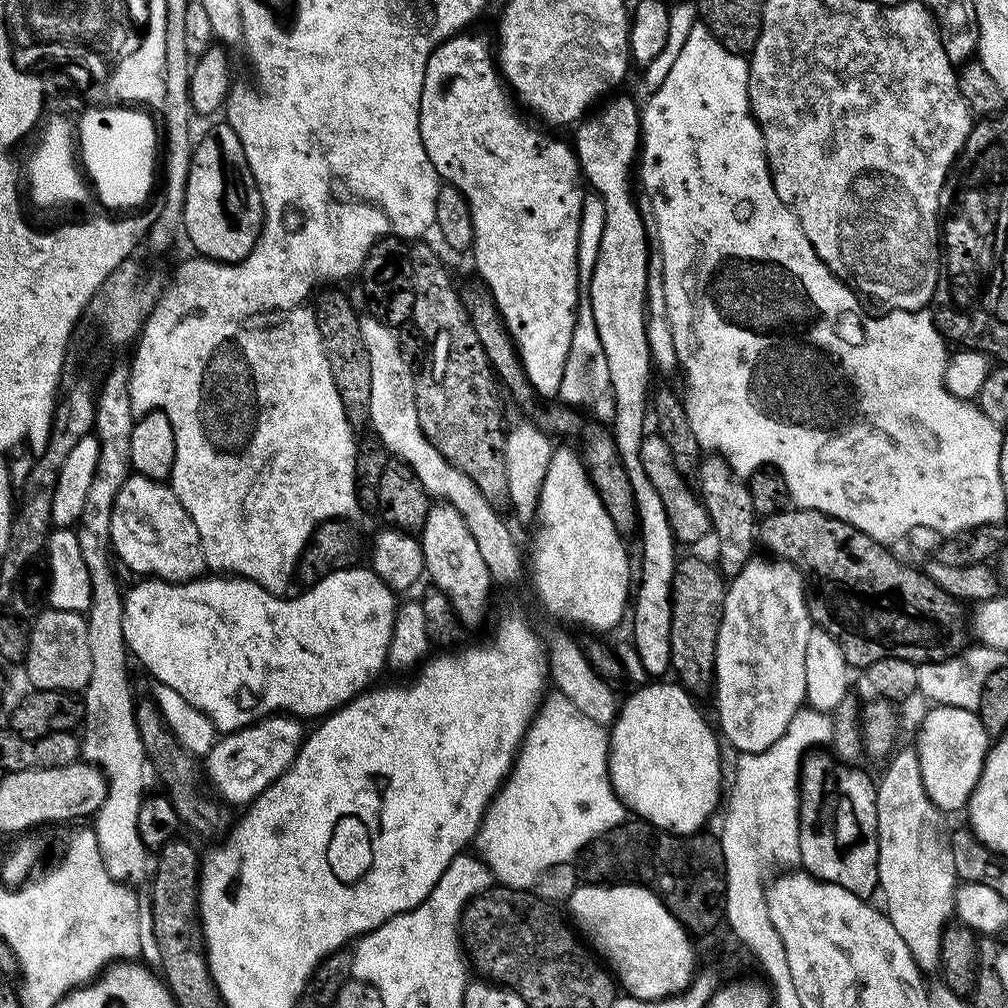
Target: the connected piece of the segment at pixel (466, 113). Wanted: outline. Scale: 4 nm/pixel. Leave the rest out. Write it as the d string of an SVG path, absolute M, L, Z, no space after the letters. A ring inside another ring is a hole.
M472 30L457 32L455 36L442 41L430 54L426 62L426 74L422 82L422 98L420 99L420 133L422 146L426 146L426 154L434 166L437 176L446 184L453 184L470 206L470 218L474 222L474 238L470 249L470 256L476 259L476 268L480 271L479 279L488 293L494 298L496 309L504 319L504 325L512 336L516 352L528 376L537 397L552 398L557 395L562 383L563 370L566 367L567 355L570 354L571 336L574 334L577 317L577 304L579 302L578 270L576 269L576 251L578 250L579 218L582 216L582 204L585 189L582 185L582 173L573 145L566 139L555 140L552 136L540 136L536 128L531 128L520 117L520 112L515 108L513 97L502 79L500 69L494 59L494 48L484 36L475 36Z

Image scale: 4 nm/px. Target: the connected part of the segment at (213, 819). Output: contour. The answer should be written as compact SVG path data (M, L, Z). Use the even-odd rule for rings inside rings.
M141 699L136 705L136 725L140 727L145 757L150 761L151 767L152 764L156 767L157 774L164 779L164 784L168 787L166 795L172 801L174 810L180 815L181 821L187 827L189 824L196 832L205 832L208 836L217 835L216 837L227 833L230 828L229 809L219 799L200 792L206 788L202 779L201 761L180 745L180 741L162 719L159 707L151 699L148 700Z

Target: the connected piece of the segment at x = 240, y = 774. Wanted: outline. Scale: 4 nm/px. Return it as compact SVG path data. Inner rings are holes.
M273 714L249 728L221 735L206 757L206 780L216 787L215 795L228 806L247 806L256 800L294 762L306 735L300 724L295 716Z

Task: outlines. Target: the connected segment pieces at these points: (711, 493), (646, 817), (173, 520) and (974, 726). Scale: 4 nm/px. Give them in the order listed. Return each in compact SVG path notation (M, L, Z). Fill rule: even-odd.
M708 454L700 464L700 488L698 484L698 495L704 502L704 509L708 511L708 517L712 523L712 532L716 533L719 541L720 558L718 568L725 577L737 576L744 569L745 564L753 557L754 552L747 540L754 540L758 534L758 517L754 510L754 502L750 498L750 490L743 479L737 477L731 466L724 461L723 456Z
M648 682L648 683L652 683L652 684L644 684L644 685L642 685L642 686L641 686L641 688L640 688L640 689L638 689L638 690L637 690L637 692L632 692L632 693L630 693L630 694L629 694L629 696L628 696L628 697L626 697L626 698L625 698L625 700L624 700L624 697L623 697L623 700L622 700L622 703L621 703L621 704L620 704L620 705L619 705L619 708L618 708L618 711L617 711L617 714L616 714L616 719L615 719L615 720L613 720L613 721L612 721L612 723L611 723L611 725L610 725L610 735L609 735L609 736L608 736L608 737L607 737L607 740L606 740L606 763L607 763L607 765L608 765L608 776L609 776L609 778L610 778L610 779L611 779L611 780L612 780L612 789L614 789L614 790L615 790L615 792L616 792L616 797L618 797L618 799L620 799L620 801L621 801L621 802L622 802L622 803L623 803L623 804L624 804L624 806L625 806L625 809L627 809L627 811L628 811L628 812L629 812L629 813L632 813L632 814L635 814L635 815L636 815L636 816L637 816L637 817L639 817L639 819L641 819L641 820L643 820L643 821L644 821L644 823L645 823L645 824L650 824L650 825L653 825L653 826L655 826L655 827L658 827L658 828L662 828L662 829L664 829L664 831L665 831L665 832L675 832L675 833L676 833L676 835L677 835L677 836L690 836L690 835L693 835L693 834L696 834L696 833L699 833L699 832L700 832L700 831L701 831L701 829L703 829L703 828L700 828L700 827L702 827L702 826L703 826L703 824L704 824L704 823L706 823L706 822L707 822L707 820L708 820L708 816L712 816L712 815L714 815L714 814L715 814L715 812L716 812L716 807L718 807L718 806L719 806L719 804L720 804L720 807L721 807L721 804L722 804L722 796L721 796L721 800L720 800L720 744L721 744L721 741L720 741L720 740L719 740L719 739L718 739L718 736L717 736L717 733L716 733L716 732L715 732L715 731L714 731L714 728L713 728L713 732L714 732L714 733L712 733L712 728L711 728L711 726L710 726L710 725L708 725L708 724L707 724L707 722L706 722L706 721L704 721L704 716L703 716L703 714L702 714L702 713L700 713L700 712L699 712L699 710L698 710L698 709L696 709L696 708L695 708L695 706L694 706L694 705L692 705L692 699L694 699L694 696L693 696L693 693L692 693L692 692L690 692L690 691L689 691L689 690L688 690L688 689L686 689L686 688L685 688L685 687L683 687L683 686L681 686L681 685L680 685L680 684L679 684L679 683L676 683L676 682L672 682L672 684L660 684L660 683L664 683L664 682Z
M129 475L114 498L110 534L115 559L119 563L121 560L130 571L137 572L137 577L183 584L185 580L197 579L205 571L198 526L194 526L190 514L186 514L182 502L178 502L167 483Z
M949 704L933 705L929 709L920 720L920 733L914 741L922 772L922 786L926 786L926 794L943 813L961 811L984 769L990 737L982 726L979 713Z

